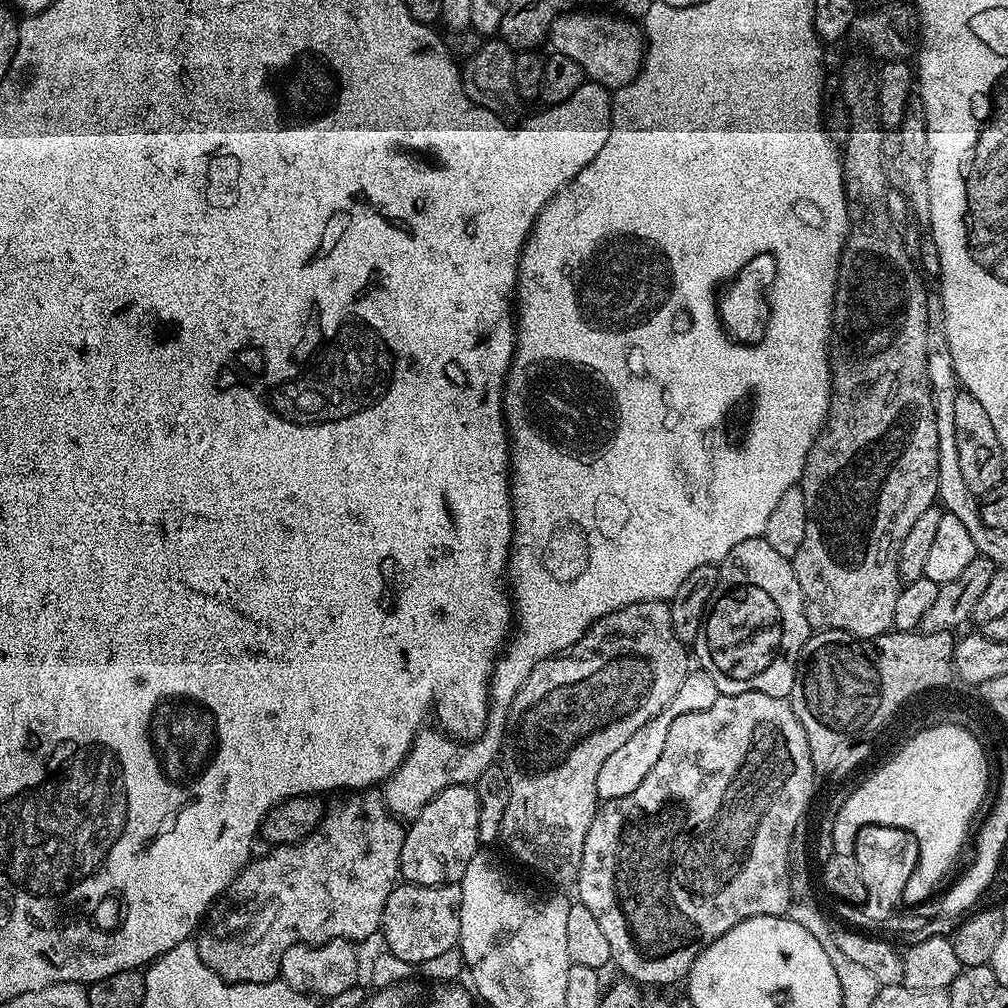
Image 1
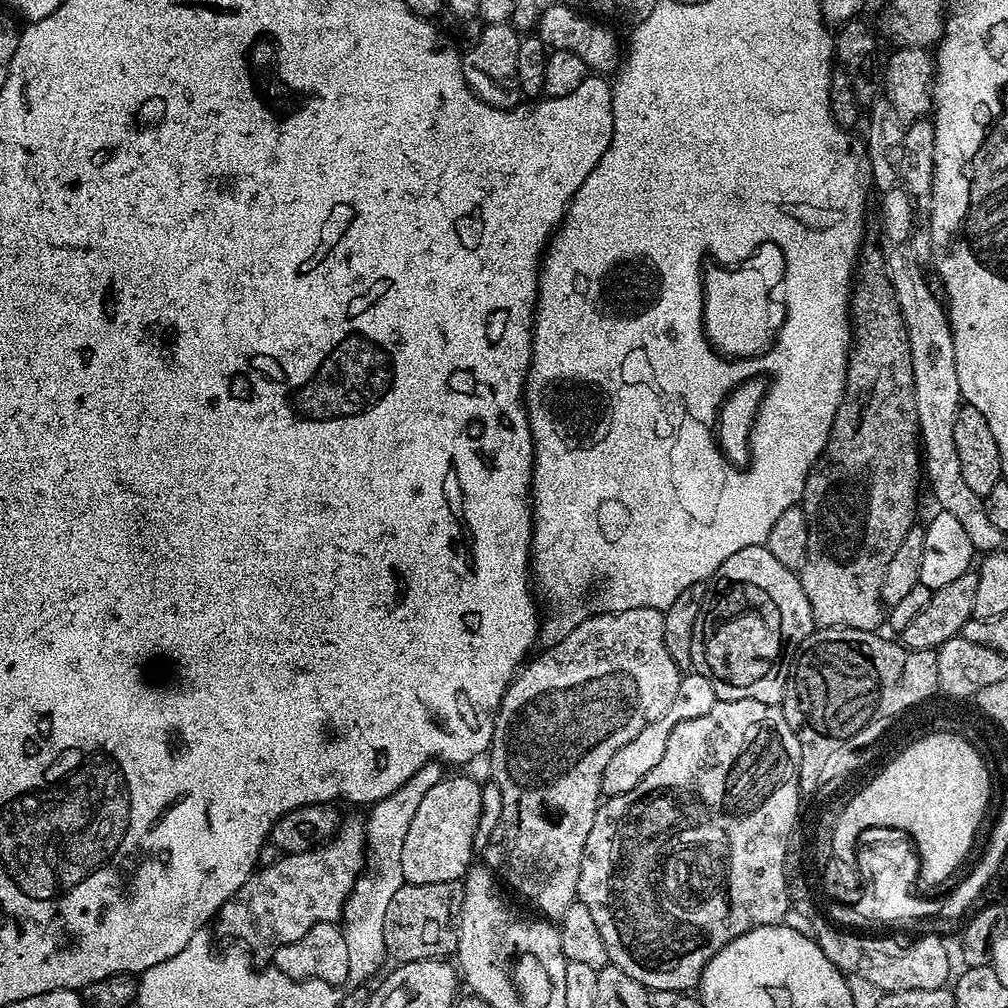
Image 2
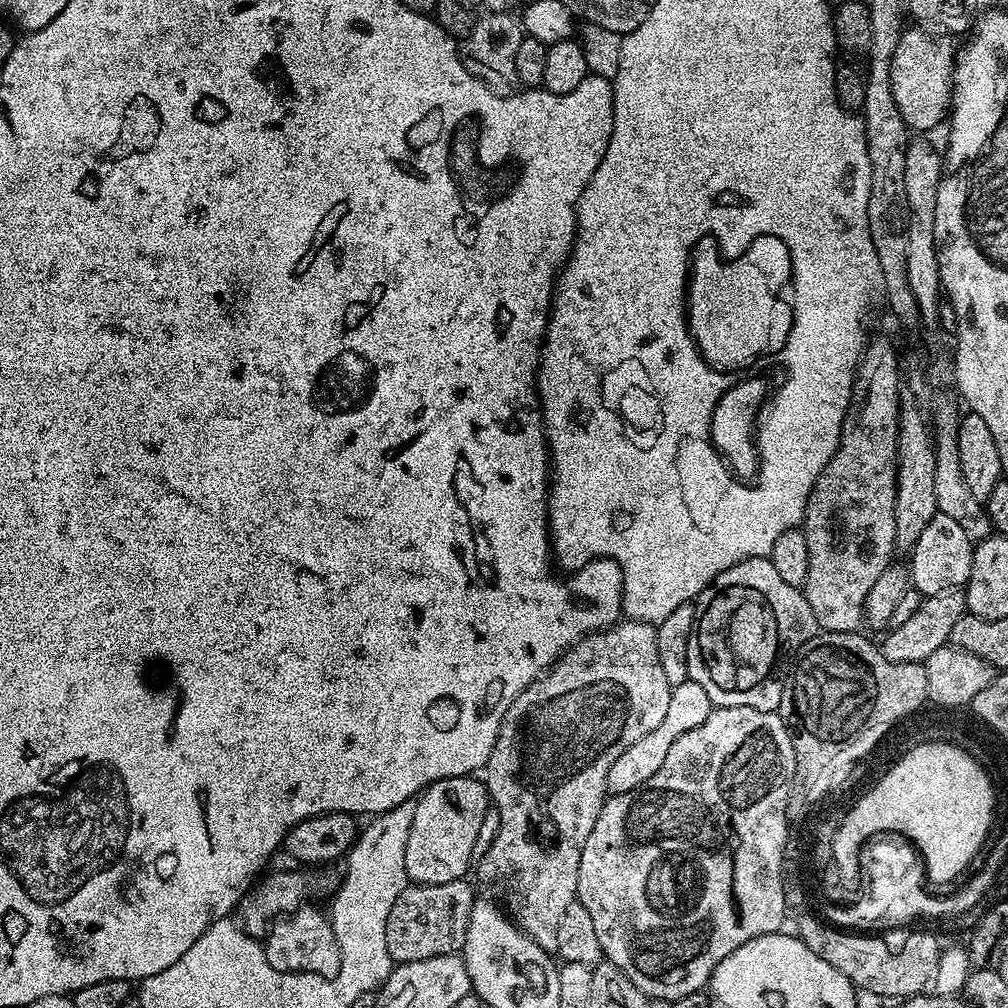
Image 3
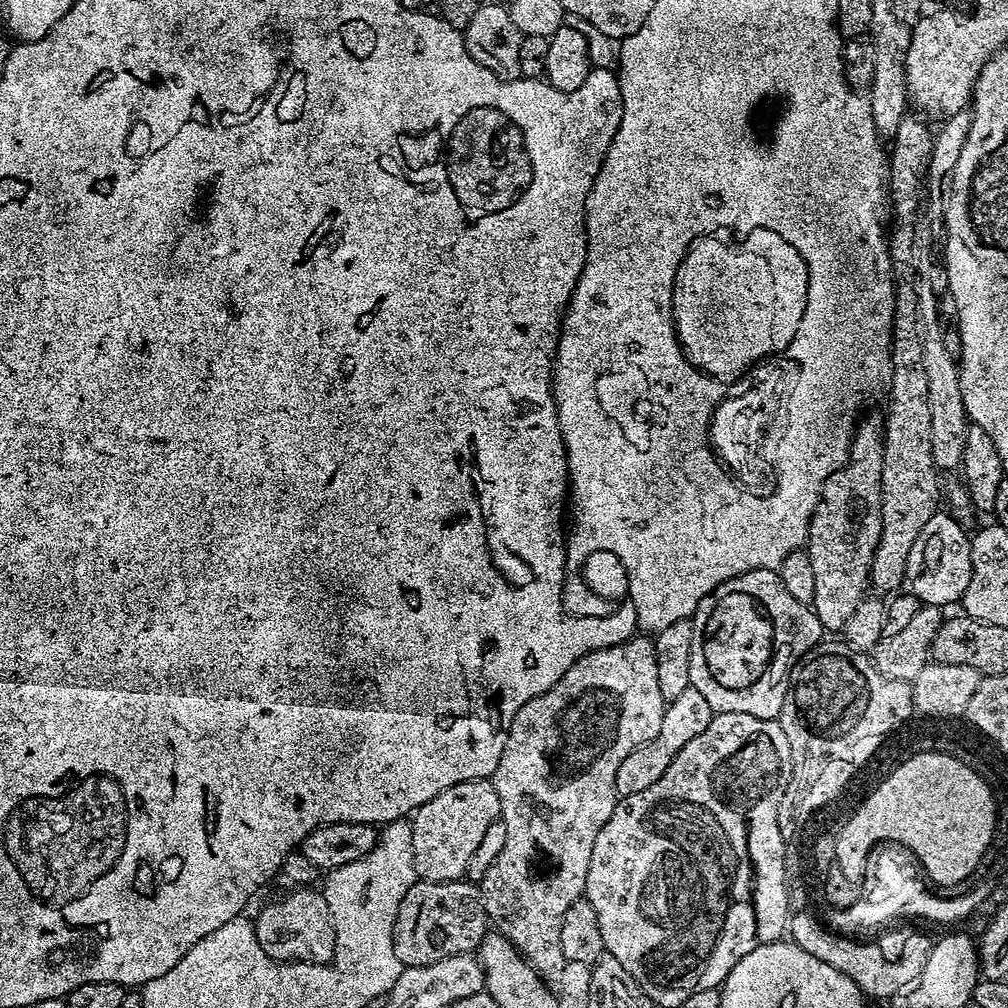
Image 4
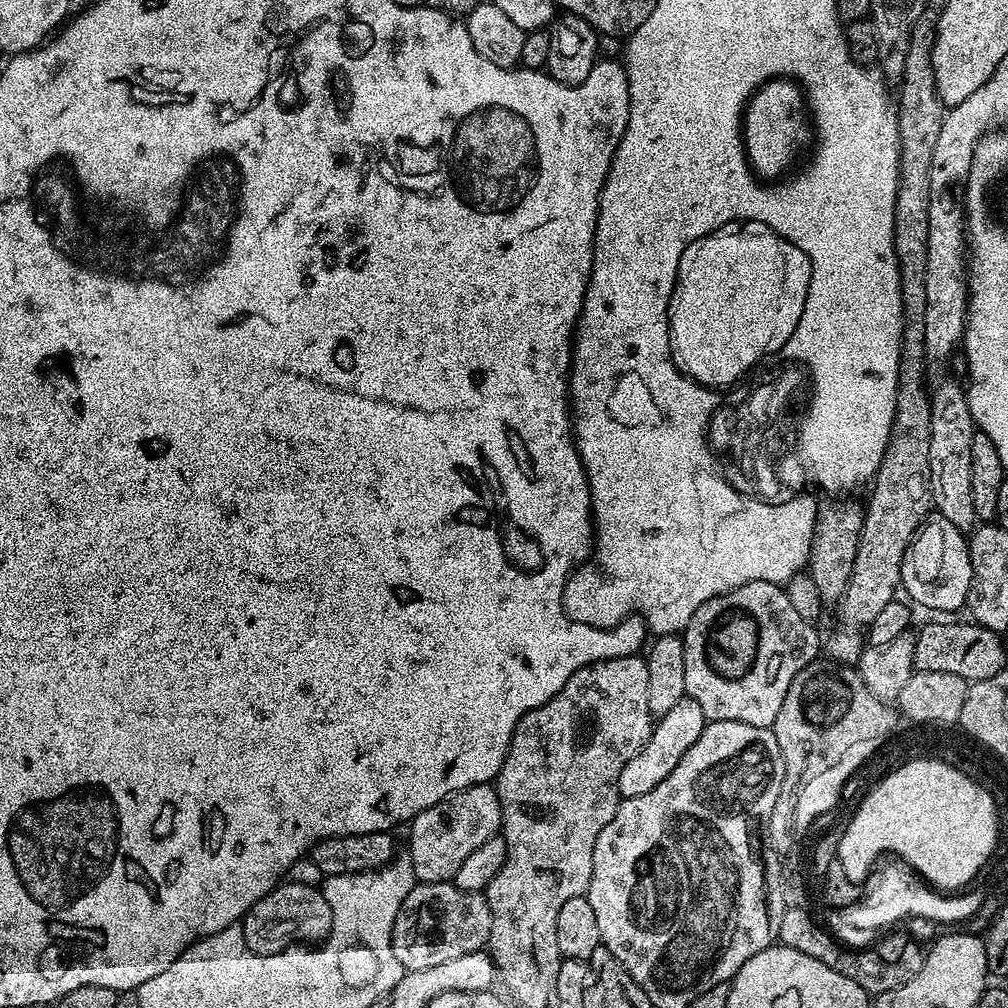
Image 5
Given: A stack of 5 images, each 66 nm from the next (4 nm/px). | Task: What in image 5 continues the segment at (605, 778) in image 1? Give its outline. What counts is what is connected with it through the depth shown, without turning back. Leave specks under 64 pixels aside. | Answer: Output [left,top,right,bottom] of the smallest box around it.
[618,698,705,797]

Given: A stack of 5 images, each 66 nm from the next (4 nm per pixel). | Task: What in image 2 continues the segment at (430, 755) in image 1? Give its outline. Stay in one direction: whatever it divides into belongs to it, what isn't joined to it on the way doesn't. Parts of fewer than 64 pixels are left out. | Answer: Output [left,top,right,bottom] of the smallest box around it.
[342,762,442,982]

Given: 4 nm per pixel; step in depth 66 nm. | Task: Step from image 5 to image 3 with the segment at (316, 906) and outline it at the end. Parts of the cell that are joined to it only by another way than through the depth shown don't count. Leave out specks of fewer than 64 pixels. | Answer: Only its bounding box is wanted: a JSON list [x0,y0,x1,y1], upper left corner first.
[263,906,342,976]

